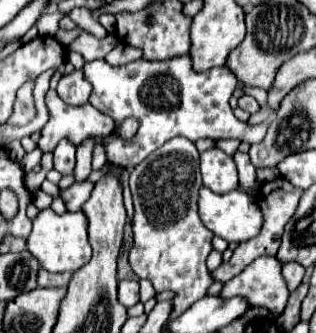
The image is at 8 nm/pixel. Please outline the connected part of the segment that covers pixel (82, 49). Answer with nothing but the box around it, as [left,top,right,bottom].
[68,31,119,62]

